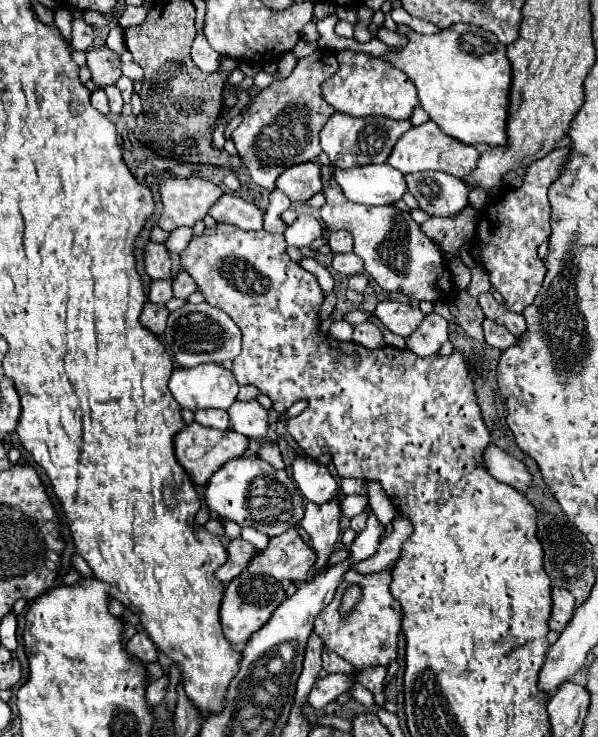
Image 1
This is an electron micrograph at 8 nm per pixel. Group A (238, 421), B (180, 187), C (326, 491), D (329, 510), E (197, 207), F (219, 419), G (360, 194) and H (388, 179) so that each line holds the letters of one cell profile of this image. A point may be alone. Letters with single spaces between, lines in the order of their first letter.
A
B E
C
D
F
G H

